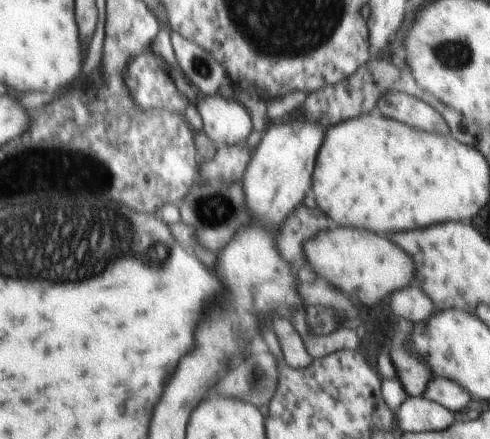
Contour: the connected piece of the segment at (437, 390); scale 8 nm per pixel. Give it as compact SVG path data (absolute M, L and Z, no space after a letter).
M439 376L432 377L422 397L447 408L455 415L459 412L459 408L463 408L467 402L472 402L471 394L467 394L467 390L463 390L459 384Z

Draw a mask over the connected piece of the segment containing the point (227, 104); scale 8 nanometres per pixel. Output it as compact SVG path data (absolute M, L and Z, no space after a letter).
M205 95L196 109L204 122L205 134L216 146L245 144L253 132L251 114L236 100Z

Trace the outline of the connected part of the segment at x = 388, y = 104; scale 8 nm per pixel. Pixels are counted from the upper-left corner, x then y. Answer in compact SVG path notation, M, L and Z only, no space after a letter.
M387 92L377 100L377 108L385 118L407 122L407 126L419 126L419 130L439 132L445 134L447 126L443 118L421 100L401 94L401 92Z

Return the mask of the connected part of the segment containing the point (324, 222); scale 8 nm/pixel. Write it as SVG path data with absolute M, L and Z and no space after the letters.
M303 204L281 226L281 231L277 236L279 252L289 262L293 262L295 258L303 258L305 252L302 246L305 241L317 236L319 232L329 230L333 225L334 223L317 205L309 208Z

